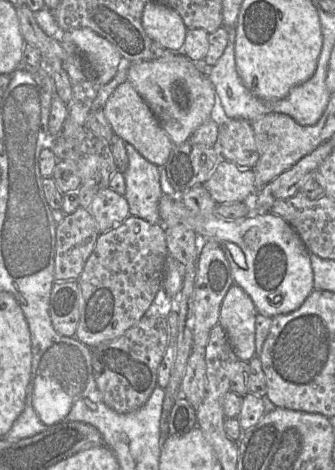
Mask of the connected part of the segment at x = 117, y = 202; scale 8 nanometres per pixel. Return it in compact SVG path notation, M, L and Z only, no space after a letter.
M109 187L99 190L87 209L95 218L100 234L119 226L130 215L125 196Z

